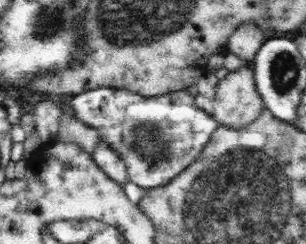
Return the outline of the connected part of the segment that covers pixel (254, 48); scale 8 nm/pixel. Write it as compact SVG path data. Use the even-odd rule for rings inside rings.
M247 22L241 24L233 32L233 35L228 37L227 46L230 53L247 63L251 63L266 40L265 31L257 25Z

